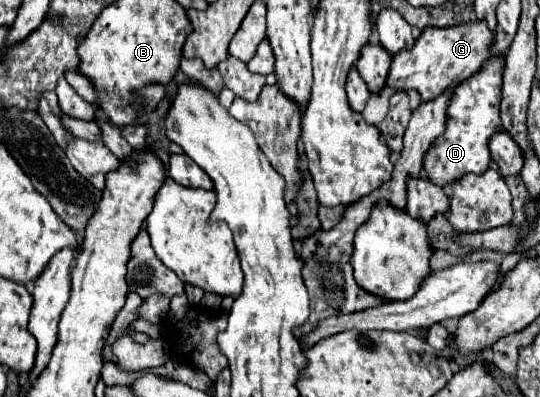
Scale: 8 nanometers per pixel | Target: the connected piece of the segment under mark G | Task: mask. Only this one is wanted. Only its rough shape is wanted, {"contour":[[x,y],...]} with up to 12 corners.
{"contour":[[485,22],[425,28],[387,86],[433,100],[493,56]]}

